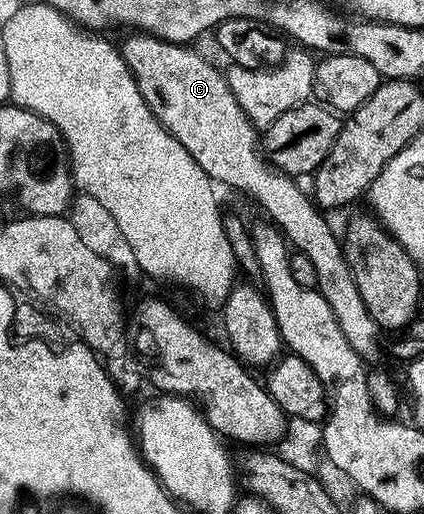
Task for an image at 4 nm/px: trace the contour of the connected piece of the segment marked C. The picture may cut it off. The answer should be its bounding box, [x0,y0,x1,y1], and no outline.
[119,33,381,360]

